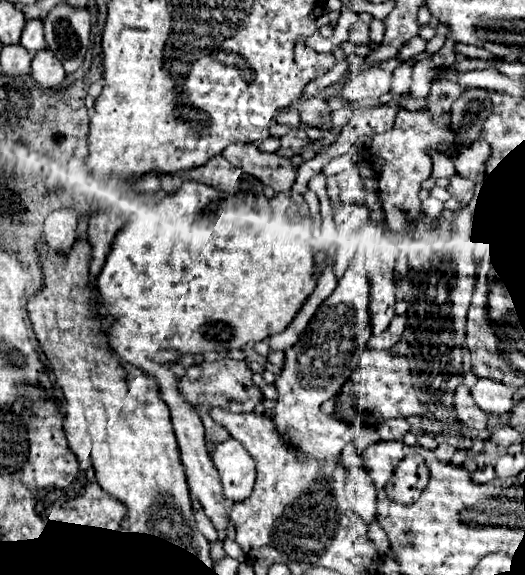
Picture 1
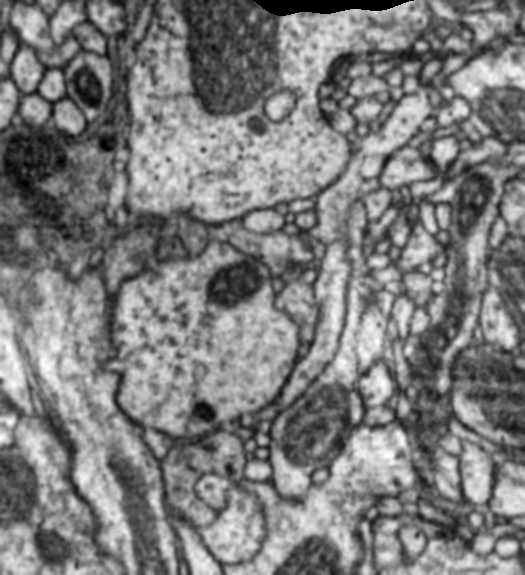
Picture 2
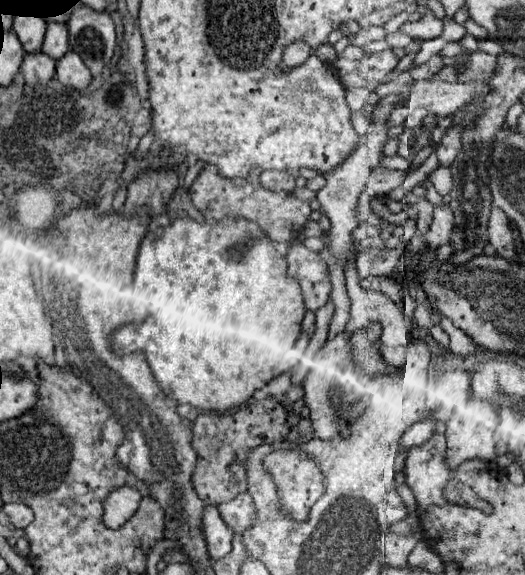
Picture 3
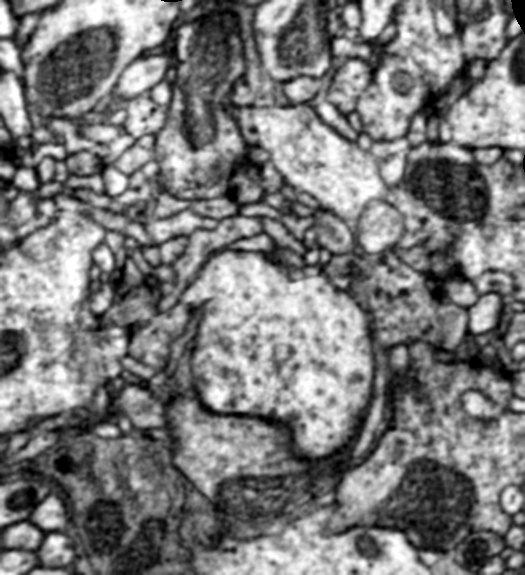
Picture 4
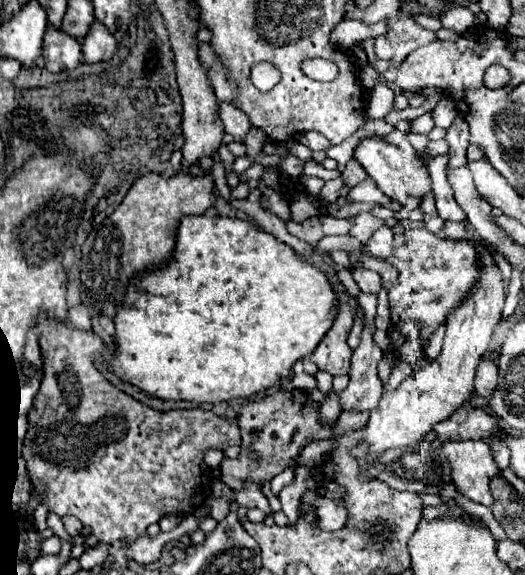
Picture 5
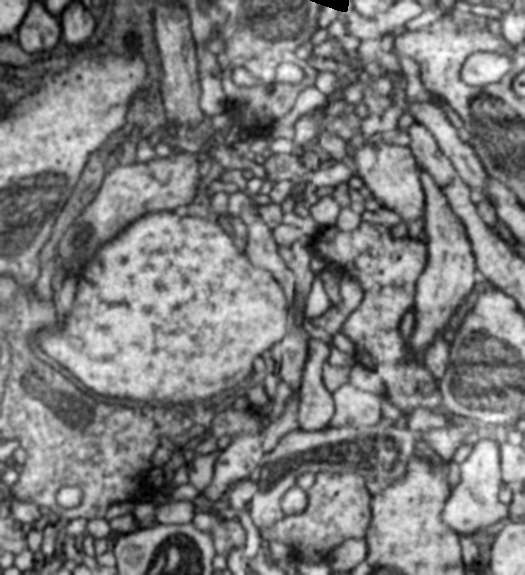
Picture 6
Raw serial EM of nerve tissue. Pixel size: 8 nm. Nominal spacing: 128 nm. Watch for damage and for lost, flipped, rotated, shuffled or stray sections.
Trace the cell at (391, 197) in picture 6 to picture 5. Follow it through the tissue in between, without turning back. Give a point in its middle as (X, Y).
(398, 174)

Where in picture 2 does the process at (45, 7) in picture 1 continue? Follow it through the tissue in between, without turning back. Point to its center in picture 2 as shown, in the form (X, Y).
(64, 53)

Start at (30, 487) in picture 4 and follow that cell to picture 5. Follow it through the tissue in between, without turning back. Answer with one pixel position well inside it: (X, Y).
(112, 9)

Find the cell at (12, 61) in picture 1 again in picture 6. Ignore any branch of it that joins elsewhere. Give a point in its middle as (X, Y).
(40, 32)

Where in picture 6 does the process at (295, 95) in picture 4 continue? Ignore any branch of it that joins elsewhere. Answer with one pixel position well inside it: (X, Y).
(437, 361)

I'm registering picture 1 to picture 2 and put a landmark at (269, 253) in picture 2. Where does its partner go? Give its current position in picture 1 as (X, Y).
(259, 170)

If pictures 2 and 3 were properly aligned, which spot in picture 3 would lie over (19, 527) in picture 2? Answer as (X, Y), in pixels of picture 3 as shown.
(53, 504)

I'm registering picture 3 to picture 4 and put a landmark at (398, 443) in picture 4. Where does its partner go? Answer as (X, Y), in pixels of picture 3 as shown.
(98, 417)

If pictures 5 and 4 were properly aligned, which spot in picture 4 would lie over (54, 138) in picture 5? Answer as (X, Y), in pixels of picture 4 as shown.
(130, 551)

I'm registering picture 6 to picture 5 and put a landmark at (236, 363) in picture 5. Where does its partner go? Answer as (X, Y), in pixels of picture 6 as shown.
(196, 365)

